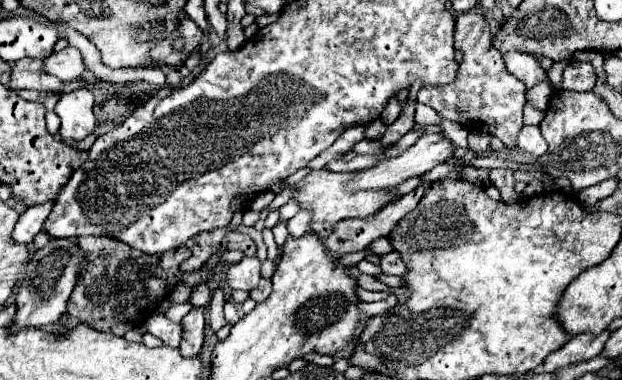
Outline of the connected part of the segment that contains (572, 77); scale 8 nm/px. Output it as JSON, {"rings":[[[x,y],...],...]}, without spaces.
{"rings":[[[575,63],[563,71],[563,81],[559,89],[591,91],[595,85],[595,67],[591,63]]]}

